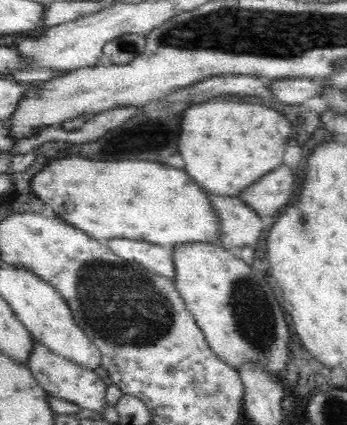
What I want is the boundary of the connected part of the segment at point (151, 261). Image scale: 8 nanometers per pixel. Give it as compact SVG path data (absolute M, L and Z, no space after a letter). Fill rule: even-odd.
M112 238L104 241L118 257L137 263L153 273L168 278L175 277L172 247L149 243L148 241Z

